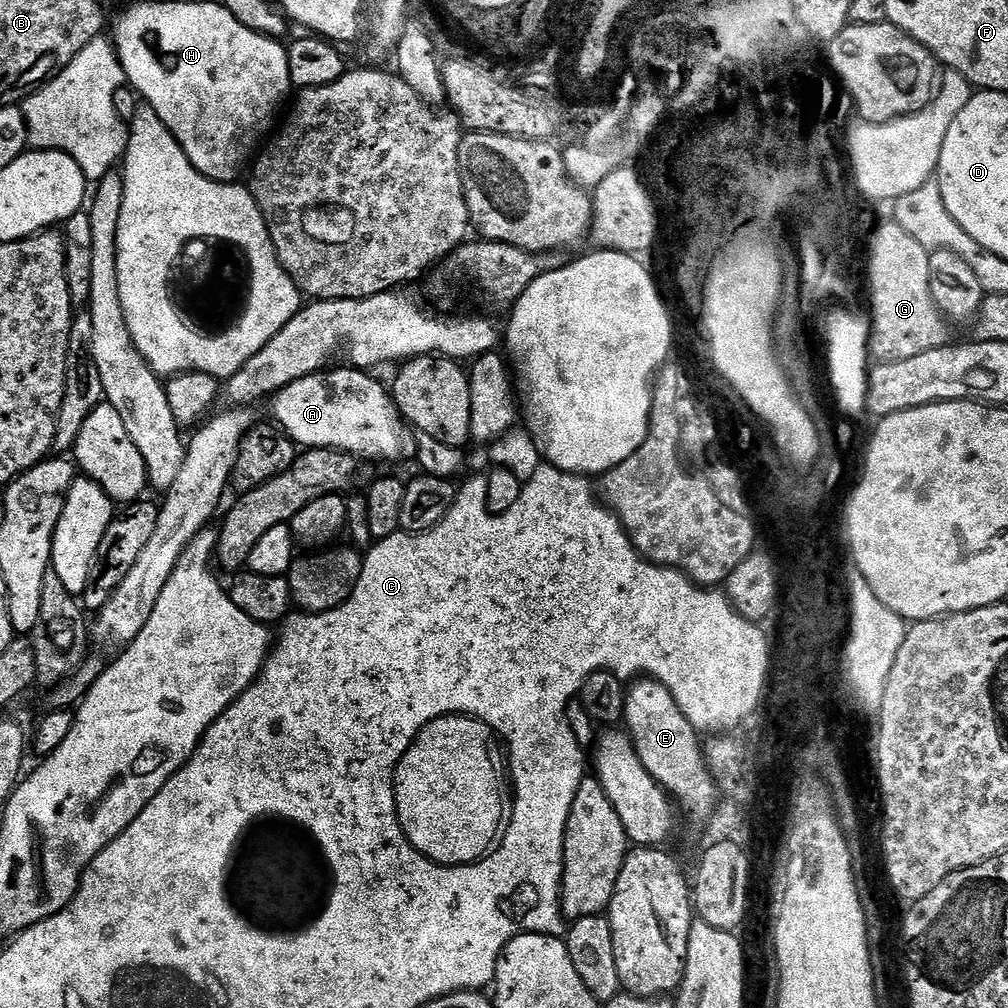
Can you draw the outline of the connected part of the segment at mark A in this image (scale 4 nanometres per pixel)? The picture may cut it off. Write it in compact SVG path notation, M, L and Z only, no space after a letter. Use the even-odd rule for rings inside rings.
M343 366L331 370L315 372L313 376L298 378L271 397L271 419L292 439L292 443L301 449L333 448L336 452L348 452L361 461L396 460L404 452L404 428L406 421L400 415L400 409L392 401L392 393L375 380L375 375L367 371Z

